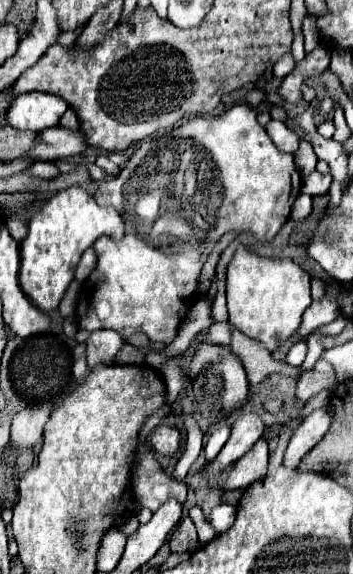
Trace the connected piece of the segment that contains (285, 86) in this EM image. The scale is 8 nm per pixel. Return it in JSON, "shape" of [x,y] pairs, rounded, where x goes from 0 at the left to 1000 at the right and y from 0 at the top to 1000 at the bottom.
{"shape":[[[813,132],[802,139],[802,146],[790,150],[790,164],[824,178],[824,181],[841,181],[853,174],[853,146],[858,146],[858,136],[847,132]]]}

